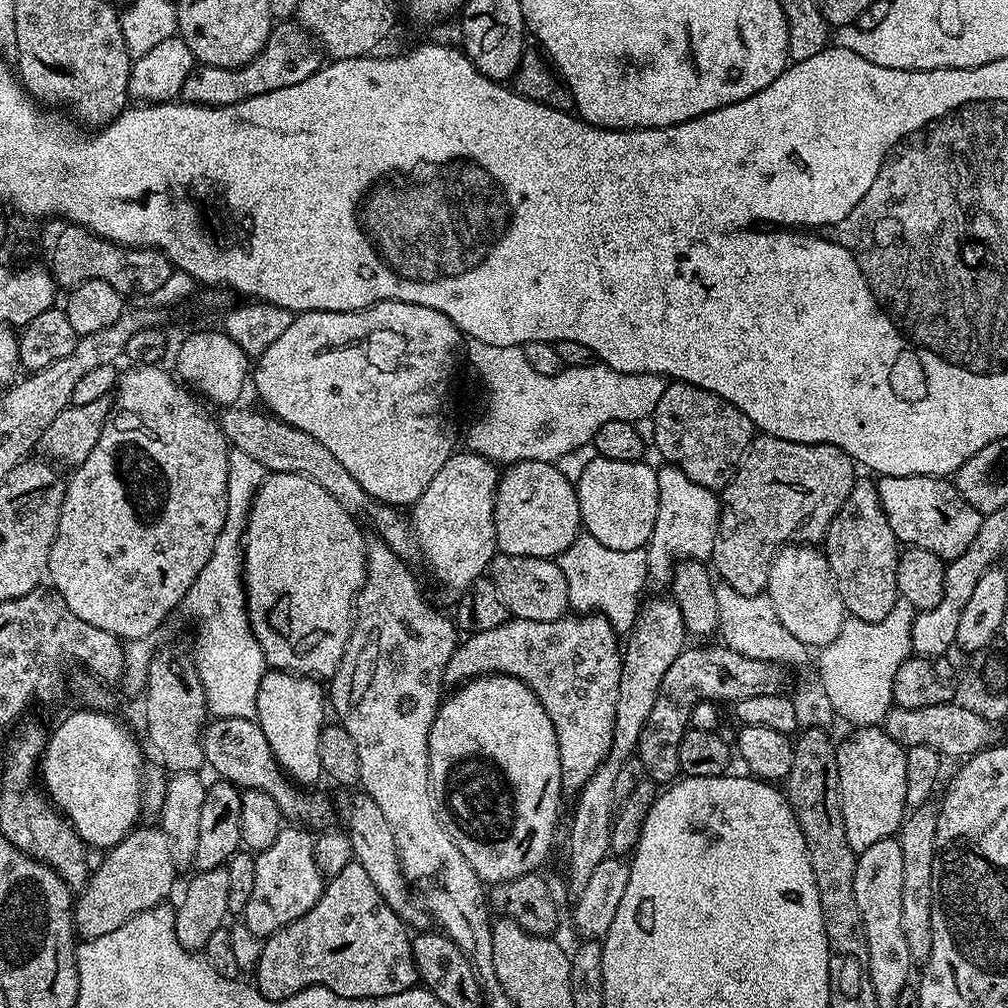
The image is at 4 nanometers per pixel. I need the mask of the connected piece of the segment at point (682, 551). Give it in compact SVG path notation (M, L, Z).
M671 466L661 467L658 478L658 518L652 538L646 545L648 553L648 578L654 585L671 585L673 569L678 558L707 561L714 550L714 538L720 531L722 500L713 489L698 486L682 470Z

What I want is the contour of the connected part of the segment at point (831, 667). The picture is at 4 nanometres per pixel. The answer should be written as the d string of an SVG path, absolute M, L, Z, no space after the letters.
M897 599L894 610L890 610L890 614L878 622L845 619L842 630L838 630L838 638L819 649L818 679L826 690L826 698L830 698L833 713L839 719L841 716L849 720L856 728L883 725L886 714L894 706L894 674L898 674L898 666L902 666L902 662L913 655L910 638L913 615L910 602Z

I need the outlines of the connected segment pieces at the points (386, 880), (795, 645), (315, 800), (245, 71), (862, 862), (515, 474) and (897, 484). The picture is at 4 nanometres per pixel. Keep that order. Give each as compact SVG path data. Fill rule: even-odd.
M344 790L340 793L342 794L337 798L336 804L340 807L341 818L348 820L346 831L350 838L355 863L360 864L362 870L366 870L370 882L374 882L374 887L378 889L378 894L382 894L390 910L394 910L394 914L398 914L409 929L427 929L430 917L414 899L413 889L400 869L398 846L394 842L394 830L390 830L390 822L386 822L386 817L383 816L378 802L374 802L374 798L370 798L362 790Z
M723 582L715 585L718 604L718 636L729 648L738 650L747 660L769 660L775 664L791 666L804 664L810 655L808 645L798 642L782 622L778 622L778 614L774 614L774 606L767 595L747 596L738 594L729 584Z
M216 718L211 722L213 724L210 725L211 723L209 723L202 732L204 763L209 769L212 767L220 775L217 777L221 781L234 784L241 790L254 788L270 794L270 798L274 798L274 802L278 802L281 817L288 822L299 822L301 825L308 826L311 825L311 820L318 819L327 810L327 802L318 793L312 792L316 790L297 790L289 783L280 764L272 757L272 751L266 742L266 734L262 734L262 726L257 724L255 720L250 718Z
M280 22L272 28L261 52L249 64L242 65L241 68L224 69L214 65L197 63L190 78L186 78L182 96L187 103L205 104L215 108L237 104L246 98L254 98L258 94L270 94L270 90L282 90L282 86L298 86L298 82L306 82L306 78L310 78L310 74L314 74L321 68L322 59L320 60L320 56L322 57L322 52L317 41L305 28L300 27L296 22Z
M899 839L874 842L874 846L857 855L854 898L858 898L858 910L862 914L862 926L866 930L866 946L870 950L870 982L874 982L876 1000L881 1006L895 1005L898 994L909 983L908 975L914 967L910 946L906 946L906 934L902 934L902 846Z
M519 460L503 469L496 485L496 547L503 555L522 558L559 558L581 535L576 486L552 462Z
M880 476L875 486L882 510L886 510L886 522L890 522L890 530L894 530L901 545L930 550L930 554L938 554L940 560L947 562L958 558L978 538L978 526L982 526L984 516L957 494L955 483L938 476Z

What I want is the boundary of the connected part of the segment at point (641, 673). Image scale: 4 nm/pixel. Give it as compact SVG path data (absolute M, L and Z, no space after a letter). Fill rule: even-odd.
M672 598L645 599L636 617L636 626L627 637L620 666L619 698L615 707L614 734L610 750L598 770L591 775L577 793L570 838L568 840L568 888L571 897L578 897L586 890L590 877L599 862L611 853L609 846L612 818L616 809L614 783L622 766L635 757L639 749L642 727L650 716L654 698L662 677L678 654L683 652L688 633L682 620L680 608Z

